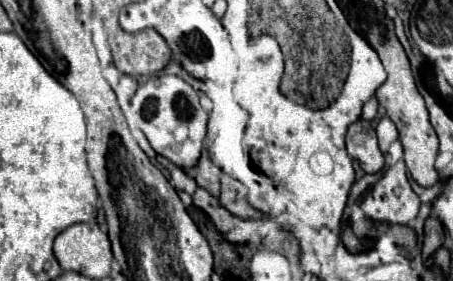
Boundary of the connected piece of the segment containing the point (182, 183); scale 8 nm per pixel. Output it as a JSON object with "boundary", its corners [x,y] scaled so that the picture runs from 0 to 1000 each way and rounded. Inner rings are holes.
{"boundary":[[[347,559],[373,609],[377,609],[377,658],[391,673],[391,680],[408,680],[408,687],[417,687],[417,694],[426,694],[430,687],[430,644],[422,644],[395,594],[386,594],[377,573],[369,573],[369,566],[355,566],[355,559]]]}

